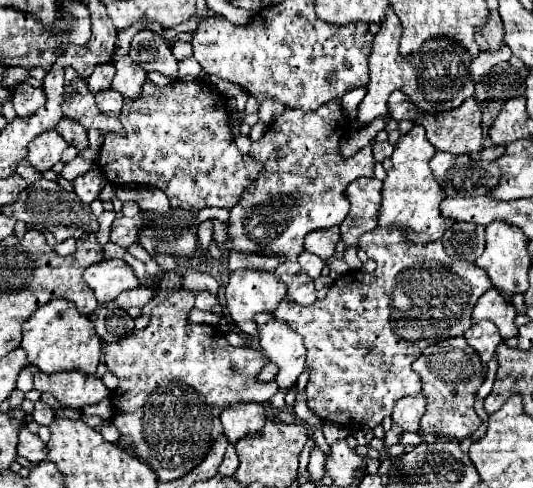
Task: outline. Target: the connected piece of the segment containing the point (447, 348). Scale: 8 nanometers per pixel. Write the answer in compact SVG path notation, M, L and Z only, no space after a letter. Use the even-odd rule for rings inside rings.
M463 335L443 339L423 351L423 355L413 363L415 373L423 381L423 393L427 397L427 411L421 417L419 423L419 435L423 443L431 445L437 441L463 441L465 437L471 437L477 427L481 425L481 419L477 417L473 403L475 395L485 381L485 369L481 365L479 355L471 345L465 341Z

